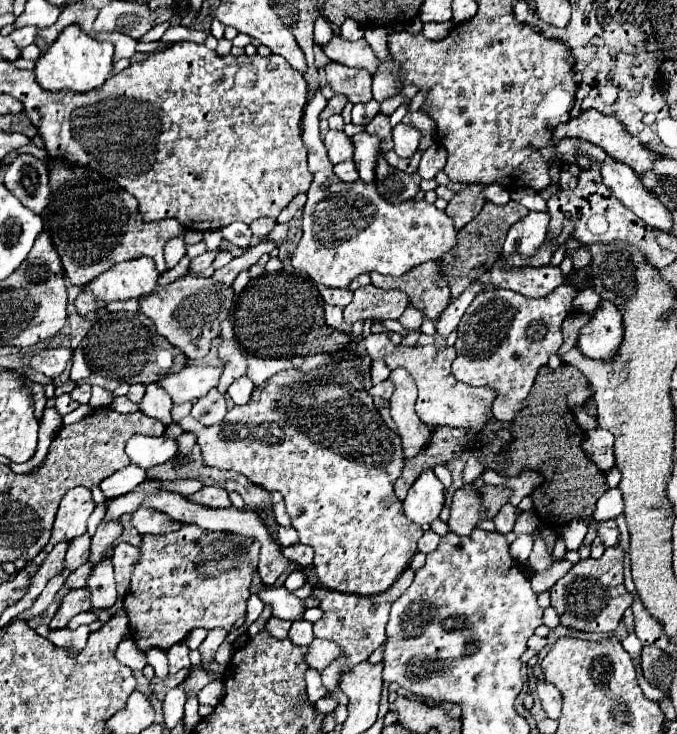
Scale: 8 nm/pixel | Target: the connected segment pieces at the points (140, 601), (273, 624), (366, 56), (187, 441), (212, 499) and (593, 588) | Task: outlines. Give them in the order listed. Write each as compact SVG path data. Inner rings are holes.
M185 524L171 534L145 534L139 546L139 562L133 568L131 588L125 596L125 608L129 614L129 632L141 652L151 648L169 650L187 638L193 628L225 628L233 630L233 624L245 616L247 600L251 596L251 580L259 564L259 542L255 538L241 538L239 534L209 532L199 526Z
M275 616L267 622L267 630L269 630L269 634L275 636L275 638L287 638L289 628L291 628L291 622L279 620L279 618L275 618Z
M335 34L329 40L329 44L323 46L323 52L331 62L363 68L363 70L369 70L371 74L375 74L375 70L379 66L379 60L373 54L371 46L365 42L365 38L361 38L357 42L347 42Z
M185 432L185 434L181 434L181 436L177 438L177 442L179 442L179 452L177 452L177 454L189 454L191 448L195 446L195 434Z
M205 486L199 492L191 494L189 500L197 502L197 504L203 504L203 506L211 506L211 508L229 508L231 506L229 494L223 488L207 488Z
M611 546L599 560L579 560L551 588L551 606L557 610L565 628L583 632L613 632L623 618L623 612L633 604L633 596L623 584L623 550Z

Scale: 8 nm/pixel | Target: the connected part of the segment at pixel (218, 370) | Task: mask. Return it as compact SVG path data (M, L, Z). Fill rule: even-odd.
M185 366L177 374L163 376L157 384L173 398L175 404L195 402L203 398L211 388L219 386L219 378L223 374L223 366Z

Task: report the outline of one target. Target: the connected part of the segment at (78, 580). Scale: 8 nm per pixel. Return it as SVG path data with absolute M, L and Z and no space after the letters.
M87 562L87 564L83 564L83 566L79 566L71 576L69 576L69 580L67 580L67 586L65 588L83 588L85 584L87 584L87 578L89 578L89 574L91 574L91 570L93 570L93 564L91 562Z

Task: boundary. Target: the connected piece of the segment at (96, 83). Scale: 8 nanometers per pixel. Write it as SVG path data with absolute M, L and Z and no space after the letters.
M71 24L59 34L53 46L37 60L35 66L37 82L41 84L41 88L49 92L59 92L59 90L89 92L93 88L103 86L103 82L109 78L109 72L113 70L113 52L115 48L111 46L111 42L93 40L79 26Z

